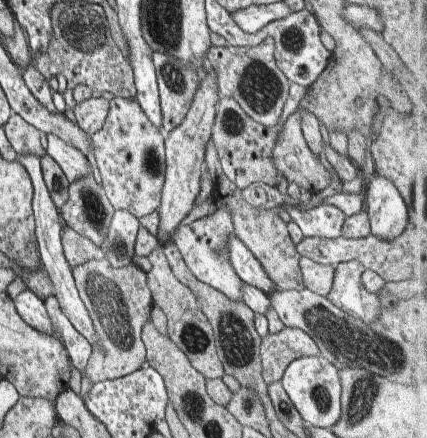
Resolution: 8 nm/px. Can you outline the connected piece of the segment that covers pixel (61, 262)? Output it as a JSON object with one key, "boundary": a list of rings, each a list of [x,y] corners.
{"boundary":[[[20,154],[20,156],[17,156],[17,160],[26,168],[33,185],[32,208],[35,220],[35,237],[37,238],[41,265],[49,275],[53,285],[53,295],[56,296],[62,313],[72,322],[72,326],[76,328],[76,331],[80,332],[90,342],[90,346],[94,351],[98,350],[100,348],[100,338],[96,334],[96,328],[94,328],[89,311],[85,308],[84,302],[79,296],[79,289],[75,286],[73,270],[70,264],[68,264],[68,260],[64,257],[61,240],[61,234],[64,232],[64,224],[62,223],[59,210],[54,206],[50,192],[46,188],[41,170],[41,158],[34,156],[34,154]]]}

